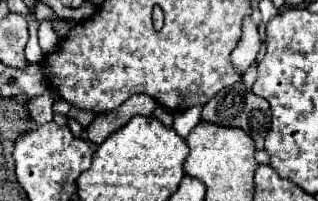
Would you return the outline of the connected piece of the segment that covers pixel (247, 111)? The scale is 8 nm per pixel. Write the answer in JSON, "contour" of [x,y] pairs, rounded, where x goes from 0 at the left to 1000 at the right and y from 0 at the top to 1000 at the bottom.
{"contour":[[[739,413],[733,433],[689,453],[689,473],[676,473],[638,532],[632,602],[708,632],[758,632],[827,741],[827,701],[852,632],[852,552],[827,483],[802,473],[764,413]]]}

